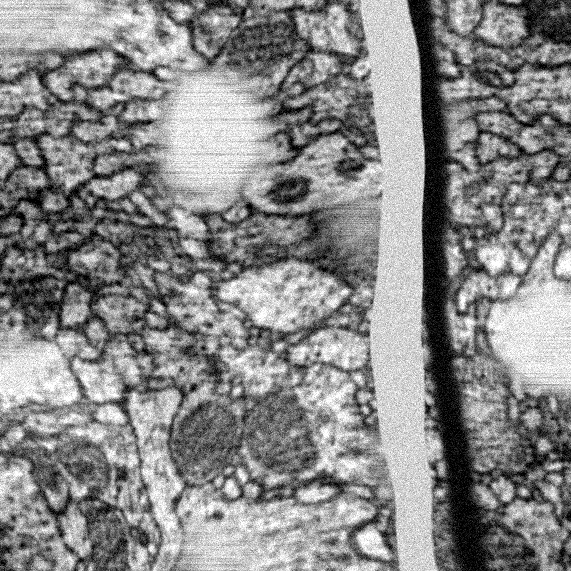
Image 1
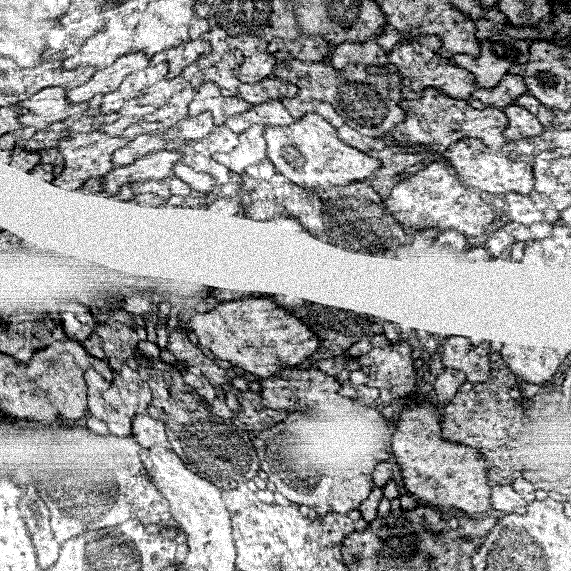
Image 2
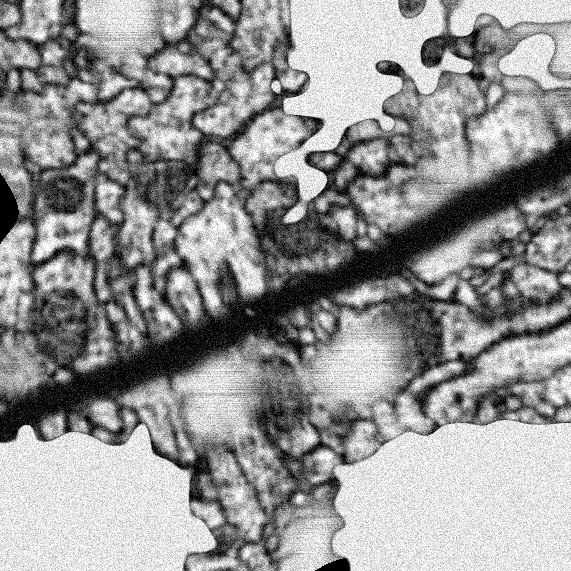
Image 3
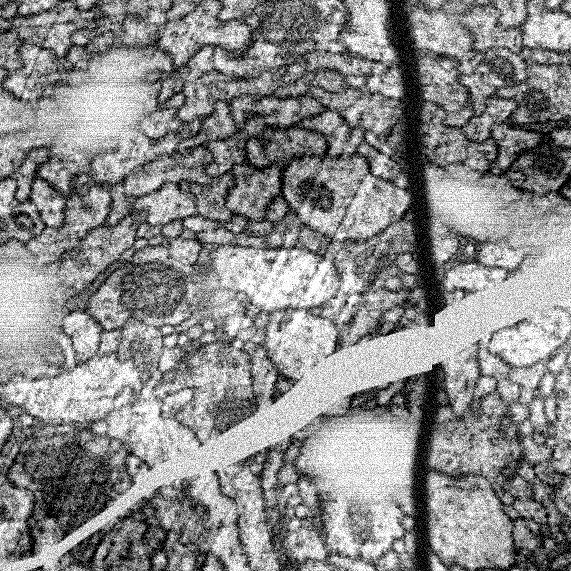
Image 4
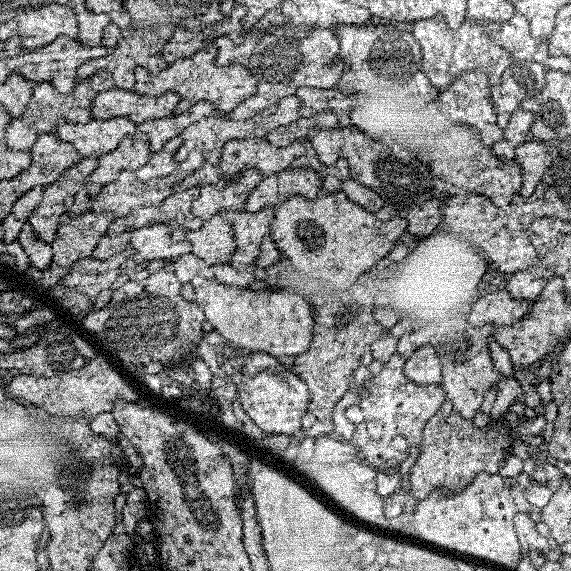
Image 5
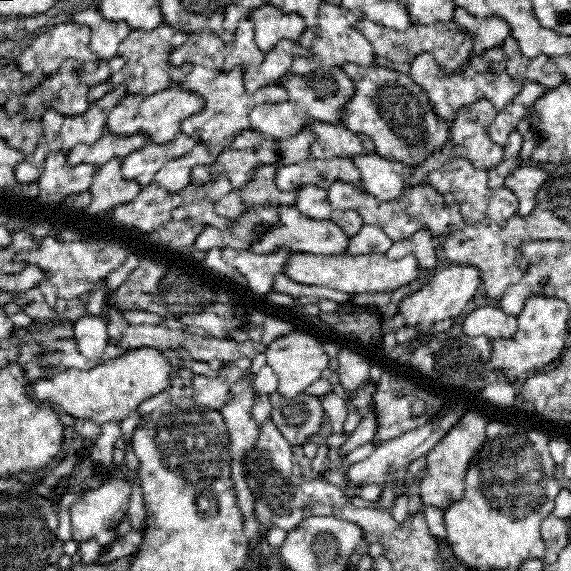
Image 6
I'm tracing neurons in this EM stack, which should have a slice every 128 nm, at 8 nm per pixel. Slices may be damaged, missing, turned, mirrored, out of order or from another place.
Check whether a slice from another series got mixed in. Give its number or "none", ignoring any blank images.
none

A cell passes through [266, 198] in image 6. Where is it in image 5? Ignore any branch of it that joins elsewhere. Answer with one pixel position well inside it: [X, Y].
[238, 157]

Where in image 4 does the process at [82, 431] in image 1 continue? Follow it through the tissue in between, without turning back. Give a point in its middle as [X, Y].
[80, 479]

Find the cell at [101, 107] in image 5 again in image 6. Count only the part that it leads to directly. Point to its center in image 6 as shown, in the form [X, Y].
[164, 115]

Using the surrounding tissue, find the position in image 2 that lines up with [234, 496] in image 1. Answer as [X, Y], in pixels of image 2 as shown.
[266, 492]

